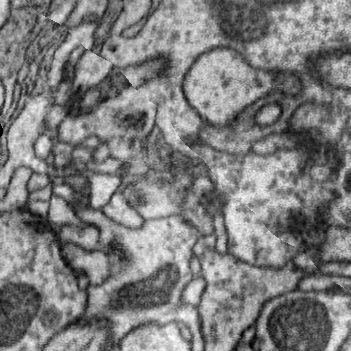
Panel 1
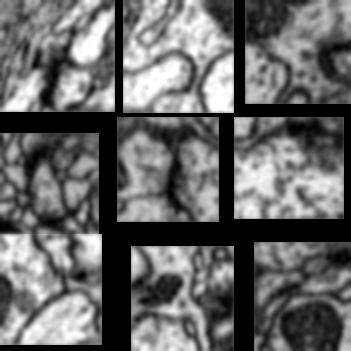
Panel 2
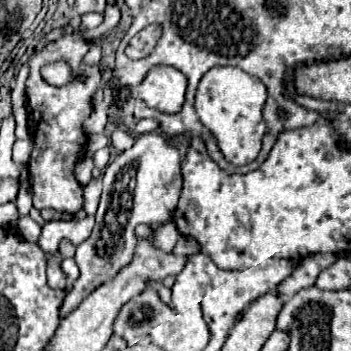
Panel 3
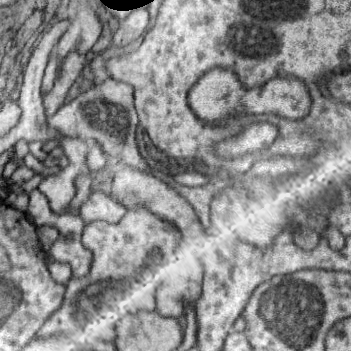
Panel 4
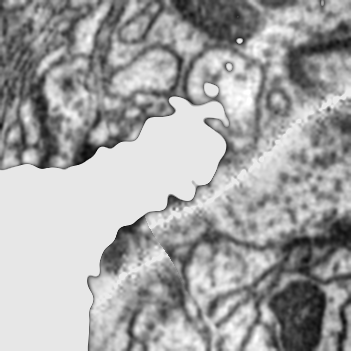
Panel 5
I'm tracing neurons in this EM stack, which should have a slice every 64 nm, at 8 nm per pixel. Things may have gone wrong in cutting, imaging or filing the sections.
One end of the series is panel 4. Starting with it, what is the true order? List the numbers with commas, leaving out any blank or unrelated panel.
4, 1, 2, 5, 3

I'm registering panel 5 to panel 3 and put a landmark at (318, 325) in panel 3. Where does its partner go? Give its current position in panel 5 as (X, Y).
(308, 316)

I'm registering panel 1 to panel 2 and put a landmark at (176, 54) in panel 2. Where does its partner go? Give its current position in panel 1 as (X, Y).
(160, 50)

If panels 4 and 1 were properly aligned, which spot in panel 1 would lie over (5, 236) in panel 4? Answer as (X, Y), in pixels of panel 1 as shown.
(24, 239)

